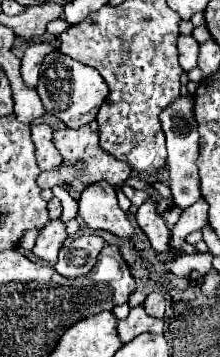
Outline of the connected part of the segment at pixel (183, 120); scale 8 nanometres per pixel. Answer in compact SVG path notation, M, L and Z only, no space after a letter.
M181 97L177 103L167 107L161 113L163 131L167 137L167 167L169 167L169 189L173 193L175 205L181 209L187 209L201 197L199 189L199 173L197 173L197 157L199 157L199 133L197 133L197 121L193 117L193 101L187 97Z

